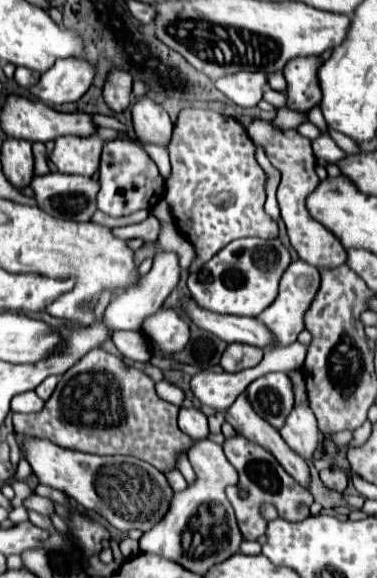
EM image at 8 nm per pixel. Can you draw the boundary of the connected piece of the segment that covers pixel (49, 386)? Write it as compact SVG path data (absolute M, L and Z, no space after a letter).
M47 377L47 379L45 379L45 381L35 389L35 393L37 393L43 401L47 401L47 399L51 397L51 393L55 391L57 381L59 381L59 377Z

